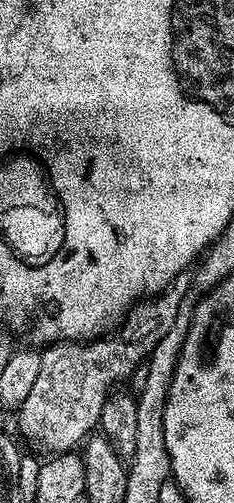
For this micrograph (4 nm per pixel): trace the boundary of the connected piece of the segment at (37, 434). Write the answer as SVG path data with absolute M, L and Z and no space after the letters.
M188 274L179 275L172 285L164 291L134 303L127 314L120 320L121 328L114 333L110 339L98 337L92 341L66 341L46 346L40 352L41 364L39 365L39 377L35 377L35 386L31 393L27 393L27 401L16 412L17 423L21 426L21 435L29 443L38 447L36 450L49 451L48 453L69 453L73 447L82 442L100 424L101 414L105 398L114 390L115 385L120 381L128 380L136 367L142 366L148 360L150 353L155 349L163 337L175 325L179 317L179 305L190 294L191 279Z

